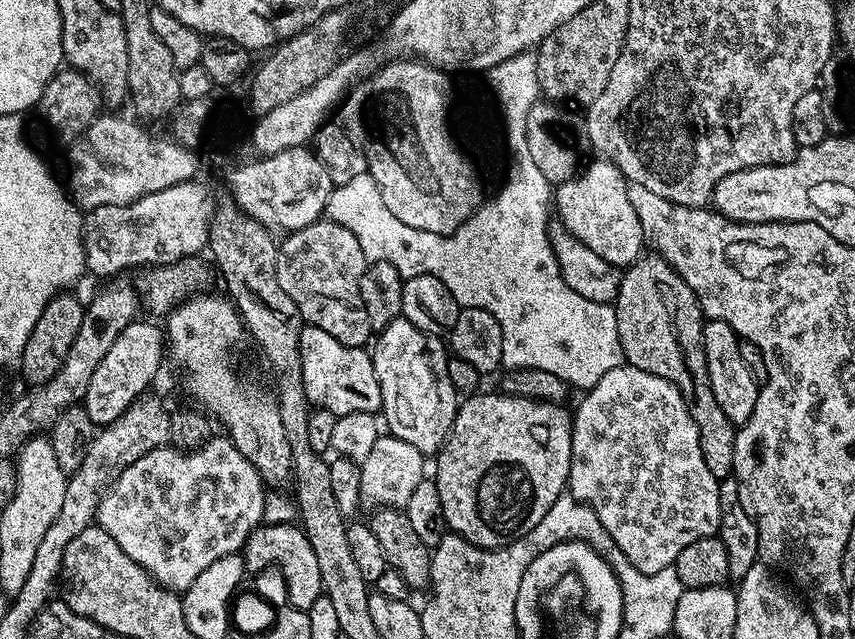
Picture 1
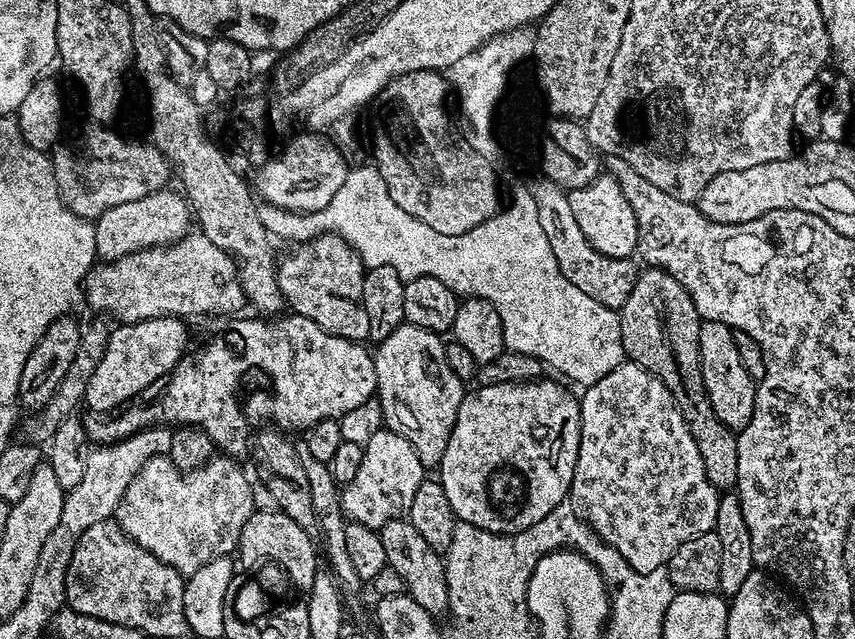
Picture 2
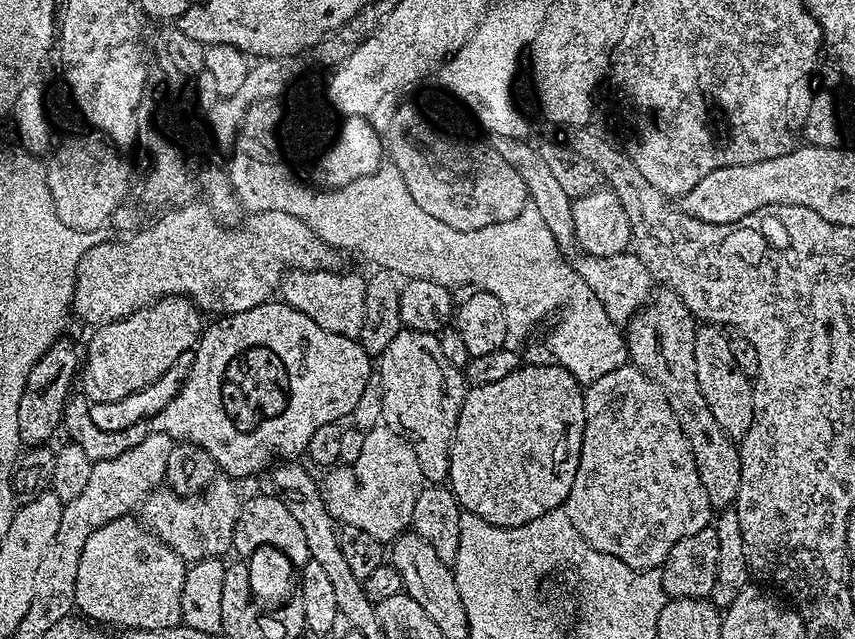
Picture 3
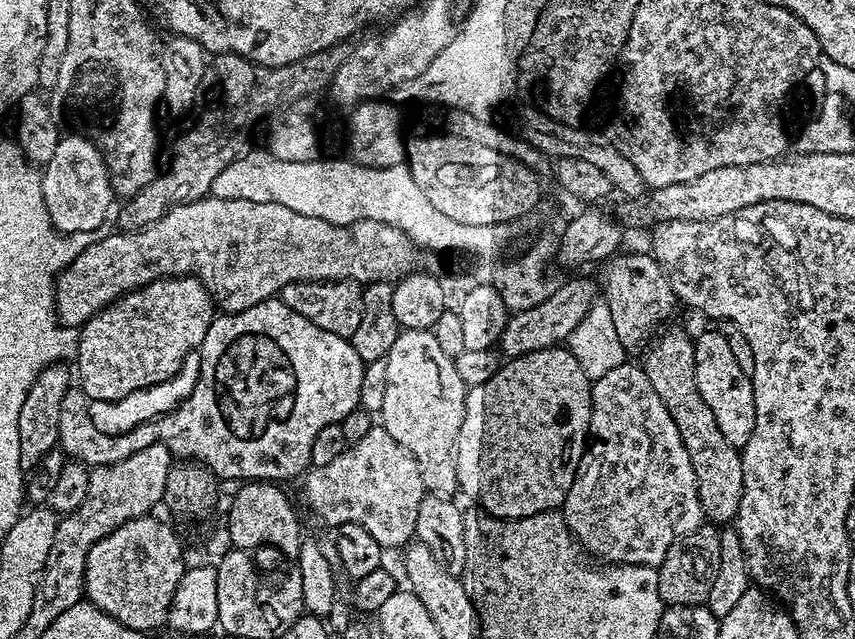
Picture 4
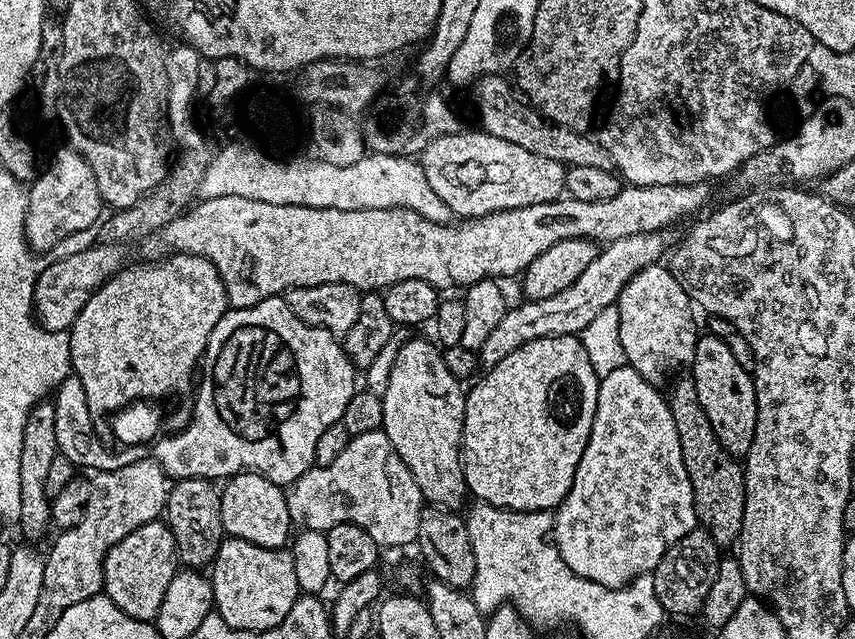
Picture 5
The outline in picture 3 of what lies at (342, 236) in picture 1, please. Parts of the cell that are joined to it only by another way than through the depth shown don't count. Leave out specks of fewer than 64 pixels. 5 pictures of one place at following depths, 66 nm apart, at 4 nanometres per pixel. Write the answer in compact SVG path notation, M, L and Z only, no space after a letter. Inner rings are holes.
M294 268L285 272L278 289L278 296L283 303L294 310L306 314L310 322L318 322L322 330L339 336L359 337L362 330L362 318L366 318L365 277L356 272L336 272L319 268L302 270Z

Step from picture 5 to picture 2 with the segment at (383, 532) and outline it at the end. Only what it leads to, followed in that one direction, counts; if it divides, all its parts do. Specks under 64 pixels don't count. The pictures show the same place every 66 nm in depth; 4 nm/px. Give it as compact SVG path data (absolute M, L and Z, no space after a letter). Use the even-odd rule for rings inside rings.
M387 426L380 429L368 444L363 445L362 466L358 474L340 492L340 506L348 520L356 520L379 530L386 522L407 517L410 502L418 486L426 478L426 466L418 458L414 446L404 436L391 432Z

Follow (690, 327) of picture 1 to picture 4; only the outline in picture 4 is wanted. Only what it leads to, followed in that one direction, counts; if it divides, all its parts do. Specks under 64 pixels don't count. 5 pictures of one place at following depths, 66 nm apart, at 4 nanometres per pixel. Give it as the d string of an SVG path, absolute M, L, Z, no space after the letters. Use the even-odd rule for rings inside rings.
M668 328L660 337L647 345L648 353L644 356L642 367L646 378L650 378L650 386L654 386L654 394L662 398L662 406L674 418L674 426L678 426L678 435L682 437L682 446L686 446L686 454L690 454L690 466L694 466L694 474L698 482L698 502L704 511L704 520L716 526L728 526L735 521L738 506L742 502L742 452L741 449L730 446L726 442L718 422L710 406L706 406L702 394L698 394L698 378L694 366L694 350L696 349L693 337L687 336L680 328Z

